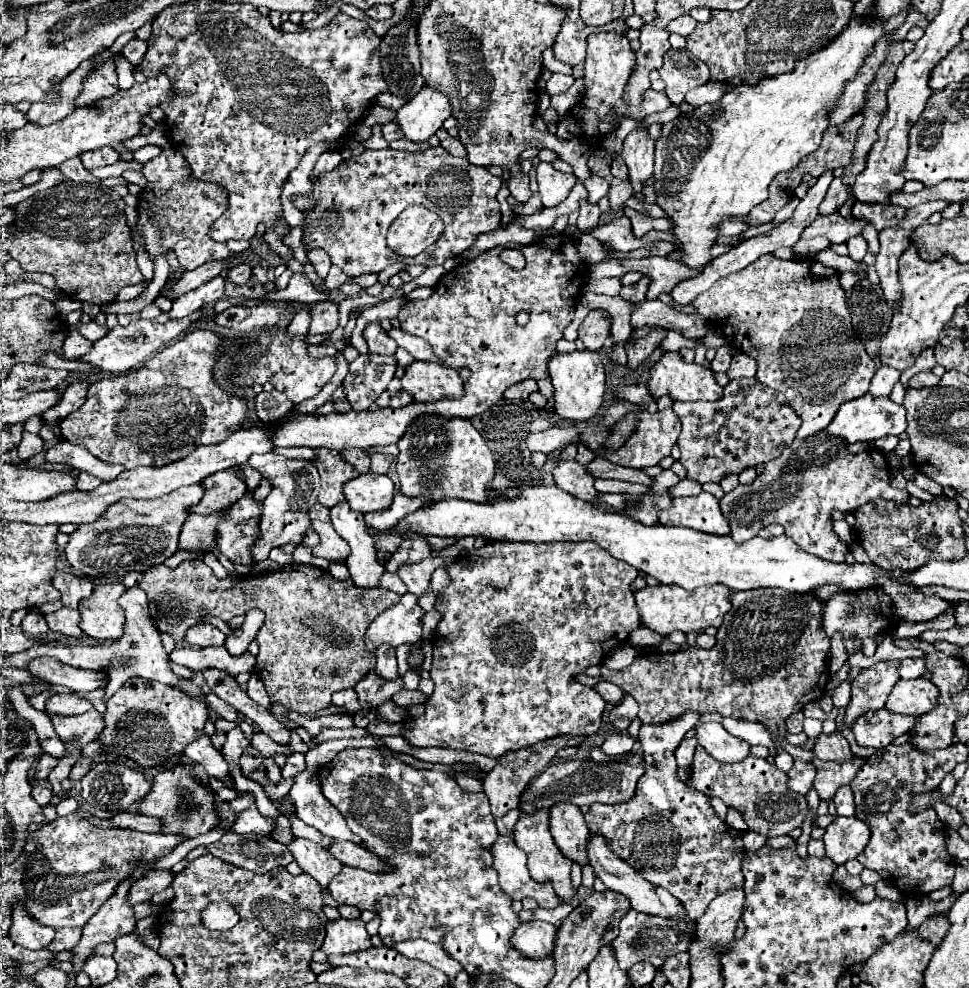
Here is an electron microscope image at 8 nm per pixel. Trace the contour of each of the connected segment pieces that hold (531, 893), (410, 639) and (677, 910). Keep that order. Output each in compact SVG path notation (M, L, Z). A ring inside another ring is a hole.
M499 836L497 844L493 844L493 856L493 866L499 874L499 886L513 900L535 898L541 908L555 908L561 904L549 884L537 884L531 880L525 868L525 852L517 848L513 838Z
M403 594L399 604L387 608L383 616L377 616L365 632L365 648L375 652L379 646L389 644L397 648L401 644L415 644L421 640L421 616L425 610L417 604L417 596Z
M591 836L589 838L589 864L593 866L595 876L601 878L601 882L609 890L623 894L631 902L631 908L633 910L643 912L643 914L651 914L651 916L669 916L669 918L677 918L677 920L683 920L685 918L693 926L691 940L695 940L695 922L687 918L687 912L681 906L681 902L673 894L669 894L665 888L653 886L643 876L637 876L637 872L633 872L633 868L629 868L627 864L623 864L623 860L617 860L617 856L613 856L613 852L609 852L603 836Z

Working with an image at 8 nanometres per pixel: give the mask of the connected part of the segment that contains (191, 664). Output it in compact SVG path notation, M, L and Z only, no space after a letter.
M179 646L169 654L169 660L173 664L191 668L191 670L207 670L217 668L223 670L229 676L237 676L239 672L249 672L255 666L255 658L247 652L245 656L229 656L225 648L191 648L191 646Z

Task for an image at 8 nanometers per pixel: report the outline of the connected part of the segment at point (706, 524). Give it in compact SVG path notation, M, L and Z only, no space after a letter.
M701 492L689 498L673 498L673 504L659 512L659 524L687 526L715 536L731 534L729 522L719 508L719 500L709 492Z

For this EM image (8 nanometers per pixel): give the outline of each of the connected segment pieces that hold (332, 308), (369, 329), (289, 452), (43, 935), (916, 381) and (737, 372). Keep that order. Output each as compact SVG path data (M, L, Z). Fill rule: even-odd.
M317 302L311 308L311 316L313 316L313 320L311 320L309 334L331 334L339 326L339 308L333 302Z
M371 322L365 326L363 330L363 338L369 346L371 354L385 354L385 356L393 356L397 350L397 344L393 338L387 336L387 332L381 328L379 322Z
M274 447L273 452L288 459L311 460L315 456L315 449L311 447Z
M21 904L13 910L13 924L11 924L11 938L15 944L29 948L29 950L45 950L55 936L53 928L41 928L41 924L33 924L29 916L23 912Z
M919 372L919 374L915 374L909 380L909 388L925 388L925 386L929 388L929 386L933 386L937 382L939 382L939 378L935 374L931 374L931 372Z
M745 352L733 356L731 368L727 372L729 378L753 378L757 372L757 364L751 356L745 356Z

